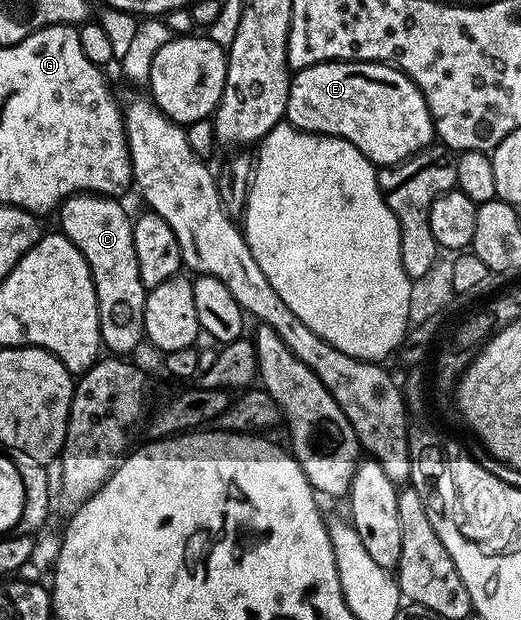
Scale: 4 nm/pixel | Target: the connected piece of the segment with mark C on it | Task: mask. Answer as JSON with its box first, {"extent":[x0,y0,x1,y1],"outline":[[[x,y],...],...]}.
{"extent":[59,193,148,355],"outline":[[[76,193],[61,201],[59,232],[78,247],[82,259],[86,259],[94,283],[98,319],[100,320],[100,343],[109,354],[132,355],[144,336],[144,312],[148,290],[138,275],[138,255],[134,255],[133,218],[128,217],[119,200],[102,197],[95,193]]]}

